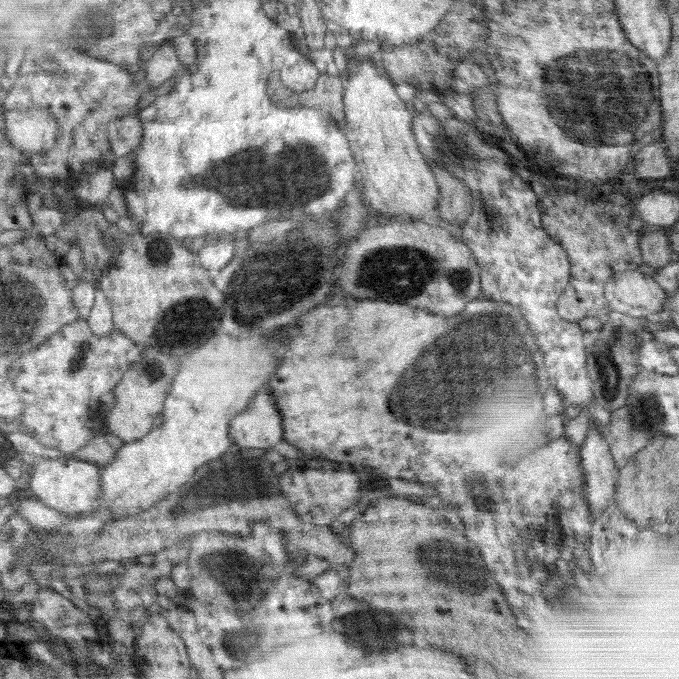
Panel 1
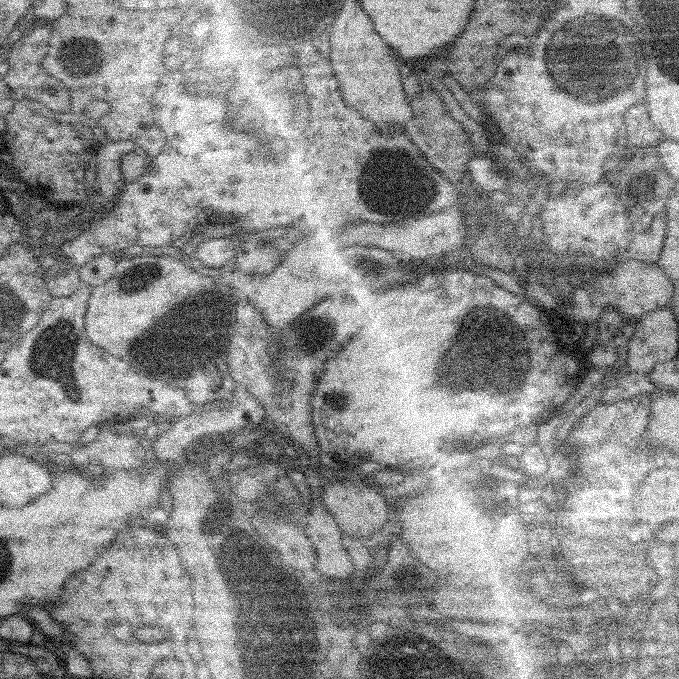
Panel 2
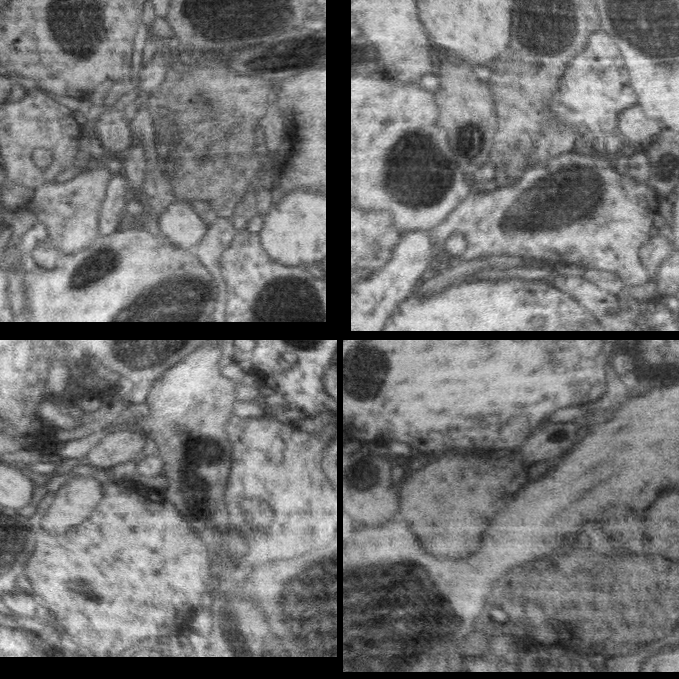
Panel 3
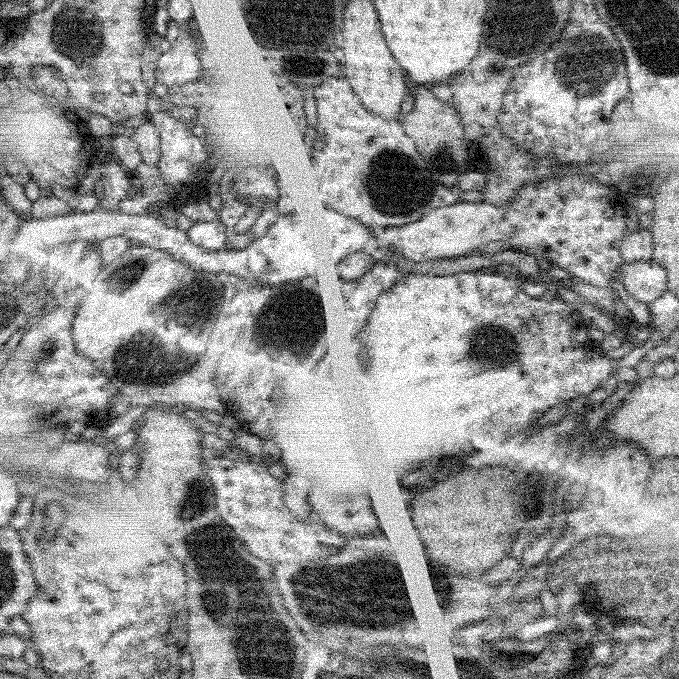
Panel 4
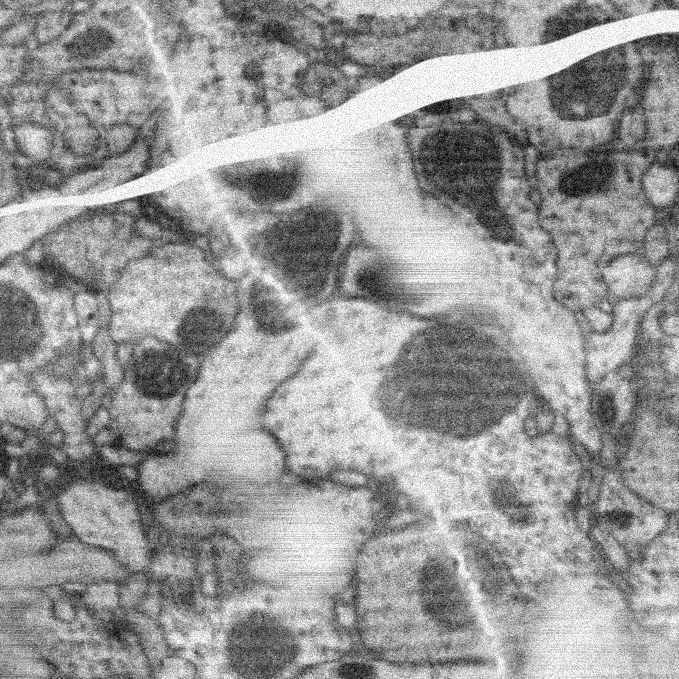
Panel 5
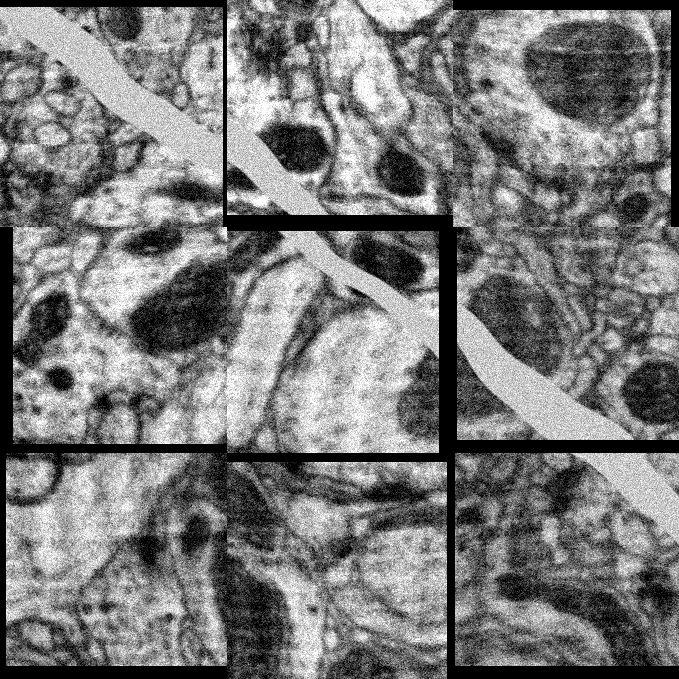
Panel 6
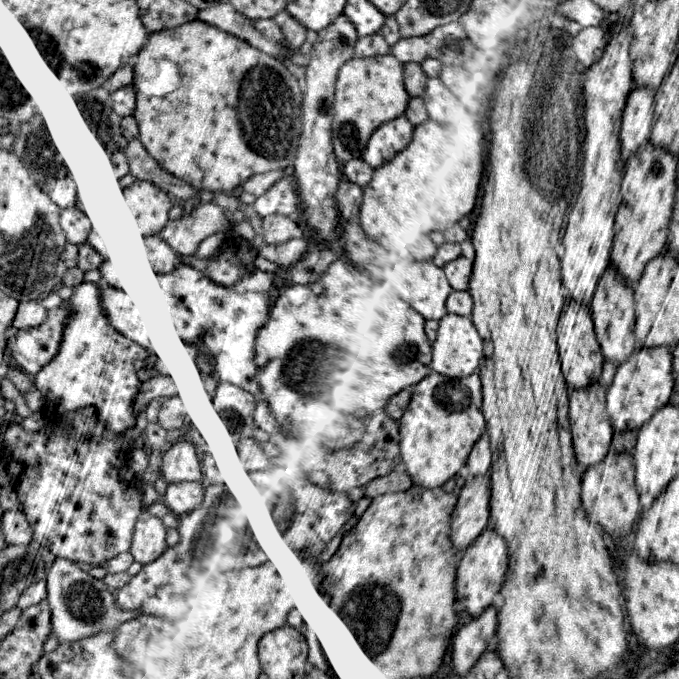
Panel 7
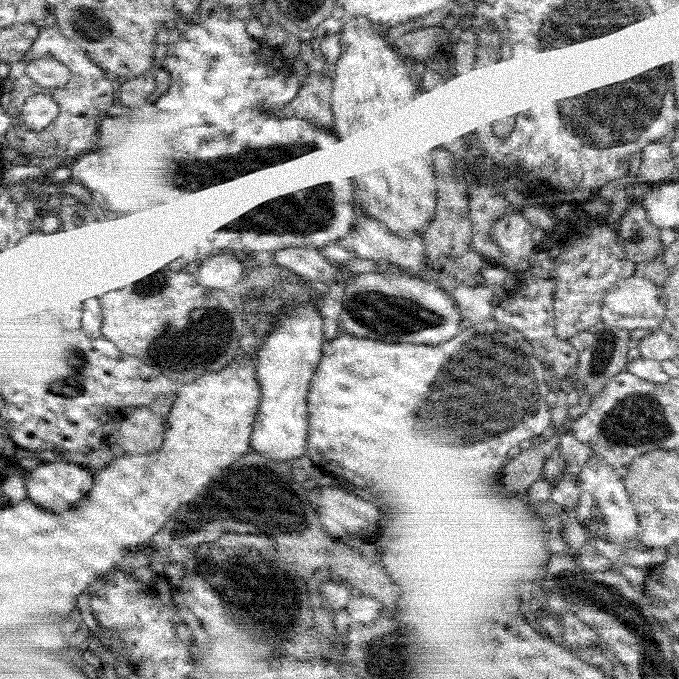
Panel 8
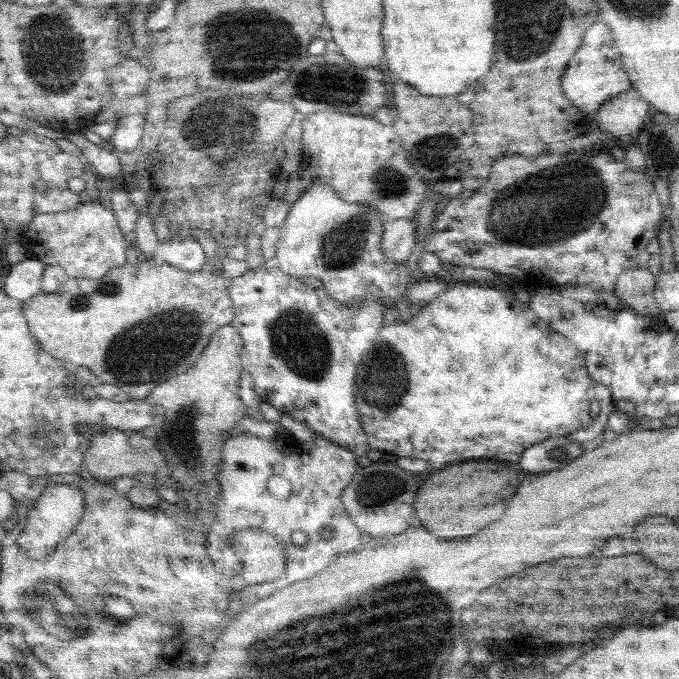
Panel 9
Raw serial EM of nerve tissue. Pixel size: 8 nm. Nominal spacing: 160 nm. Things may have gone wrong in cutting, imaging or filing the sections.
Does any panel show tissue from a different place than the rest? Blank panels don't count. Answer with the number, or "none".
7

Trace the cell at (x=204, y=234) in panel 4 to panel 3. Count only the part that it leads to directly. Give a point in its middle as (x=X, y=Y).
(x=181, y=226)

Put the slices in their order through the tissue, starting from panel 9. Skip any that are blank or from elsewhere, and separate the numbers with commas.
9, 3, 4, 2, 6, 8, 1, 5

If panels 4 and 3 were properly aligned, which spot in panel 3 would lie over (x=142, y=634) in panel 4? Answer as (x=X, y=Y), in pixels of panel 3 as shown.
(x=159, y=613)

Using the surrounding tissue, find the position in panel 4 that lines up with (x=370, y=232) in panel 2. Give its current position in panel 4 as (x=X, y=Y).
(x=372, y=231)

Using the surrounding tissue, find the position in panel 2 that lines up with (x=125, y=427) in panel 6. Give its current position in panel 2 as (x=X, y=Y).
(x=131, y=433)

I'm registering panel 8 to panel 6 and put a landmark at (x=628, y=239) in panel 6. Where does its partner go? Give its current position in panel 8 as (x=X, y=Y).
(x=611, y=280)

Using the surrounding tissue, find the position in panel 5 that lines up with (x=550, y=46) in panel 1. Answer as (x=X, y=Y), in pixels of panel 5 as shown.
(x=539, y=3)

